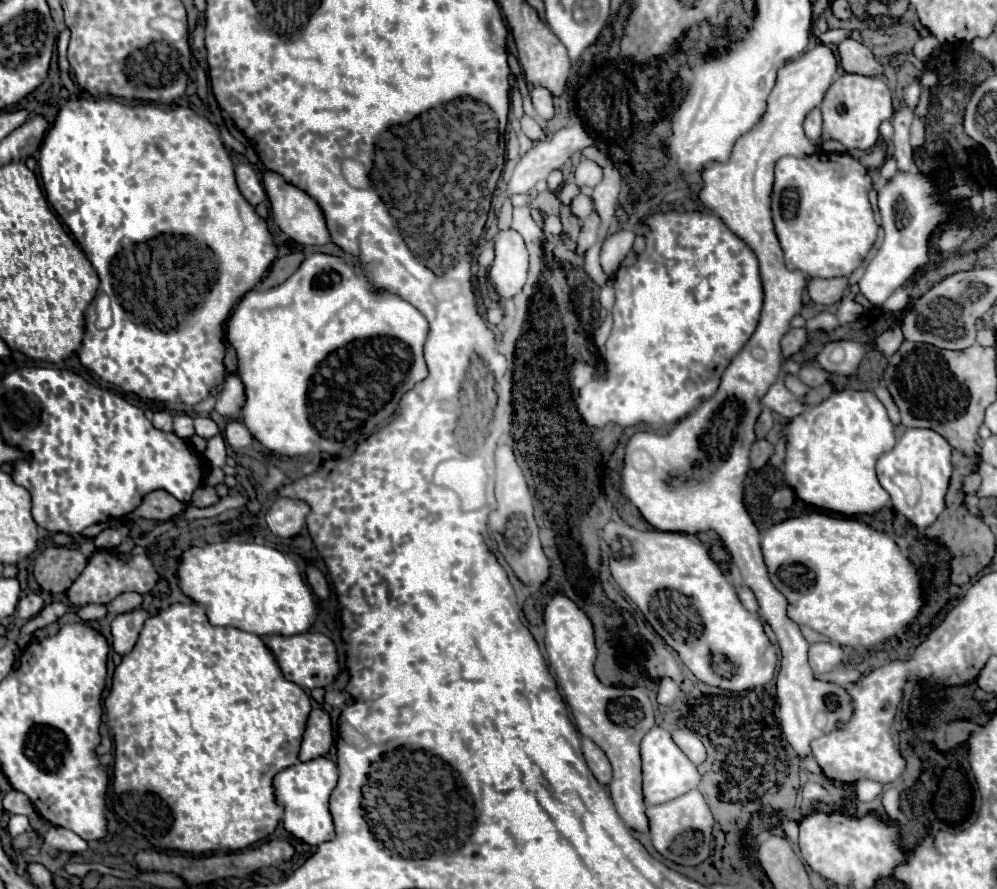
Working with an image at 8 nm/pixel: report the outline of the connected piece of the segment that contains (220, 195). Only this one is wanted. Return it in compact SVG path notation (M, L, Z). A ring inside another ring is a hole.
M101 98L101 100L69 100L61 106L57 120L49 128L41 150L39 150L39 170L41 180L47 192L47 200L53 206L53 210L59 214L59 218L65 222L65 226L71 230L79 246L83 248L85 256L91 260L95 272L99 274L101 286L99 290L105 292L111 298L111 310L113 310L113 324L107 330L99 330L95 326L97 310L95 306L89 306L87 316L87 328L85 338L79 348L79 362L95 372L101 380L111 382L115 386L121 386L125 392L133 392L141 398L161 400L161 402L181 402L181 404L197 404L205 400L211 390L225 382L225 352L227 352L227 340L225 340L225 324L233 312L233 308L239 304L239 300L245 296L245 292L253 290L255 284L261 282L273 260L277 258L277 246L273 242L273 236L267 228L267 222L255 212L255 208L241 196L241 190L237 188L235 180L235 168L231 162L229 152L225 150L219 130L201 114L191 110L189 106L159 106L153 102L143 104L123 104L113 98Z

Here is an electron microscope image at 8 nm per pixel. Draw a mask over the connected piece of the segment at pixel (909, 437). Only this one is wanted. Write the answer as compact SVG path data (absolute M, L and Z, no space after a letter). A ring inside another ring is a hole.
M907 428L901 434L897 446L877 460L877 478L881 486L891 494L893 508L901 512L909 522L913 522L919 530L929 528L937 520L937 516L945 510L945 494L949 488L951 472L953 472L951 446L939 432L933 432L931 428ZM895 474L909 474L915 480L919 480L921 490L915 504L899 504L899 486L893 486L891 482Z

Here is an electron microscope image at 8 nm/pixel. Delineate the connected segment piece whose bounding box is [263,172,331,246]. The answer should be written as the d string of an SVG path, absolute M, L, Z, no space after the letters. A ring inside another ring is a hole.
M275 172L263 174L263 186L271 202L273 220L289 238L293 238L299 244L313 244L313 246L321 246L331 240L329 228L325 224L325 214L321 212L321 206L317 204L317 200L313 200L307 192L301 192L301 188L289 184L283 176L277 176Z

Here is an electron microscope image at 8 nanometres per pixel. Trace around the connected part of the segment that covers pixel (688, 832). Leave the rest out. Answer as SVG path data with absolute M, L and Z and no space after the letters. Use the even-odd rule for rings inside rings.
M691 790L665 804L649 806L647 818L653 846L663 858L681 866L699 866L709 858L713 842L713 812L699 790Z

